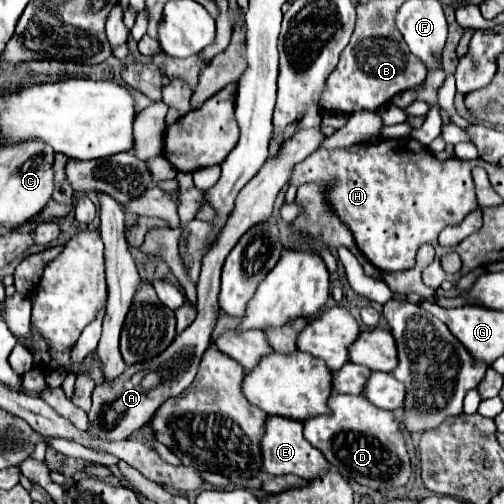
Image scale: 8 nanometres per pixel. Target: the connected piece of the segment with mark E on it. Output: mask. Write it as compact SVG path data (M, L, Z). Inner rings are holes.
M278 415L268 417L266 433L262 437L262 455L264 455L262 469L264 469L264 473L268 473L268 475L292 473L292 475L298 475L298 477L310 481L310 479L316 479L318 475L322 475L330 469L330 463L326 461L326 457L304 439L302 431L304 431L304 427L300 421L292 421L292 419L278 417Z

